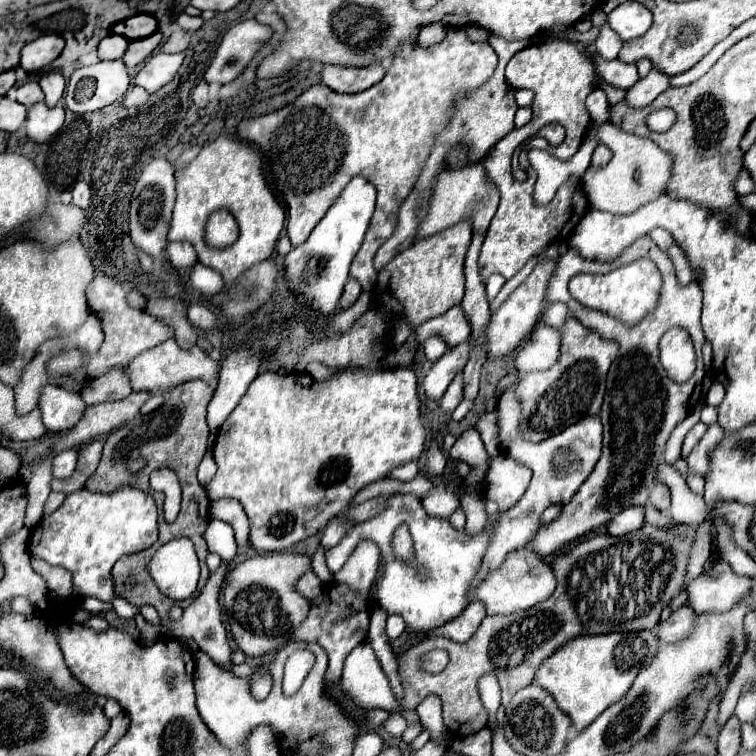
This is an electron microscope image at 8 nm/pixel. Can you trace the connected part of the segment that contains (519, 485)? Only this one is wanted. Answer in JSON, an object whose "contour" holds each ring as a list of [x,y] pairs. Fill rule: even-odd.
{"contour":[[[500,454],[490,459],[485,475],[484,496],[497,502],[499,510],[509,510],[523,496],[531,480],[531,470]]]}

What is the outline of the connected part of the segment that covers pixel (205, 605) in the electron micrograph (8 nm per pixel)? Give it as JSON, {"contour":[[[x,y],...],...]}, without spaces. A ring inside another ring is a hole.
{"contour":[[[221,562],[221,566],[209,576],[205,588],[201,590],[201,594],[193,600],[191,606],[185,608],[181,620],[172,620],[169,624],[165,625],[161,621],[158,624],[158,628],[162,635],[170,635],[175,638],[185,636],[185,638],[193,638],[199,646],[199,650],[203,650],[205,654],[209,654],[213,658],[213,662],[217,666],[223,666],[227,670],[229,662],[231,662],[231,648],[229,648],[229,642],[227,642],[227,632],[225,632],[225,626],[221,622],[221,610],[219,610],[219,590],[225,582],[225,576],[229,572],[229,562]]]}

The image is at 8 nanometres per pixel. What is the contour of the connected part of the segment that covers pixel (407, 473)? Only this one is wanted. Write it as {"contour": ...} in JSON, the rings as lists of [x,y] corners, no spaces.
{"contour":[[[407,462],[407,464],[403,464],[403,466],[399,466],[399,468],[395,468],[391,474],[389,474],[389,478],[395,478],[395,480],[401,480],[401,482],[409,482],[409,480],[413,480],[415,476],[417,476],[417,462]]]}

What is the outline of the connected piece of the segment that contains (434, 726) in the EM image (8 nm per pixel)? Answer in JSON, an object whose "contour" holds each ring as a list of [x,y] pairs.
{"contour":[[[427,696],[419,706],[417,706],[417,714],[421,718],[423,728],[427,728],[431,732],[431,740],[447,740],[447,730],[441,722],[441,702],[435,696]]]}

